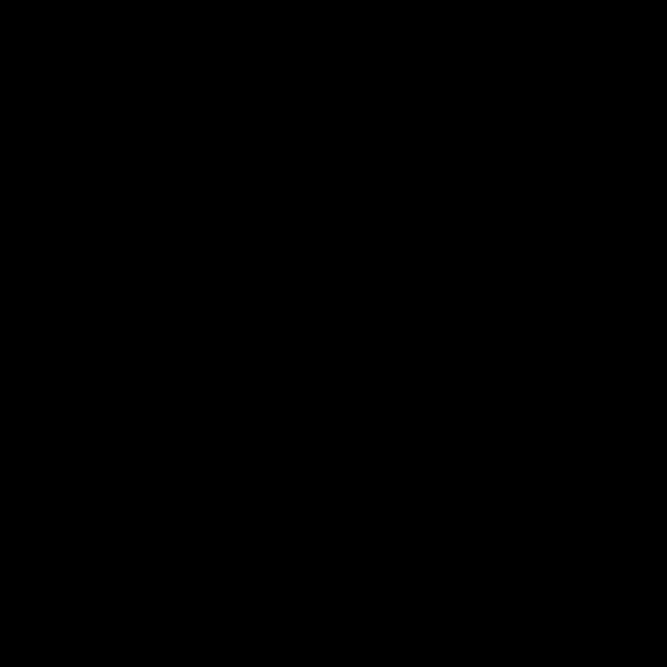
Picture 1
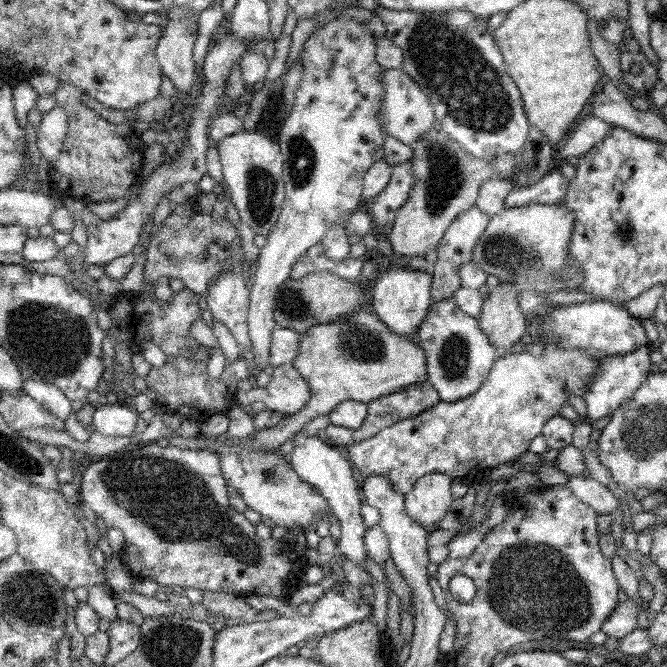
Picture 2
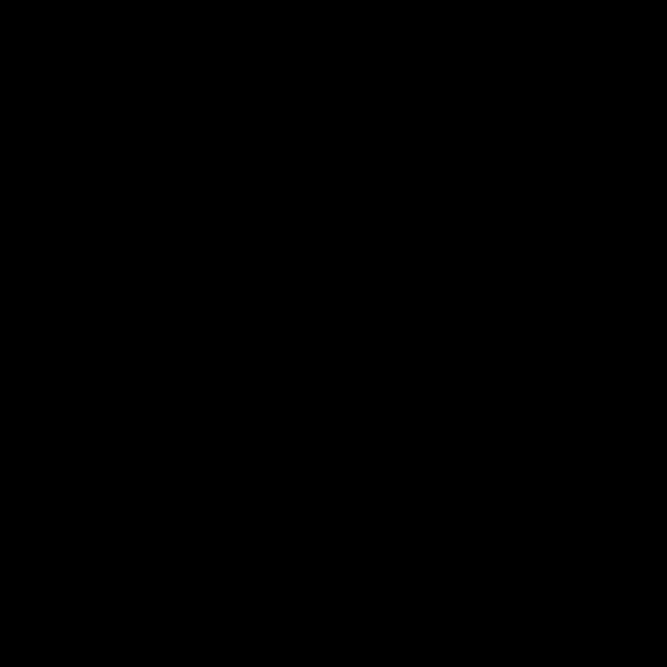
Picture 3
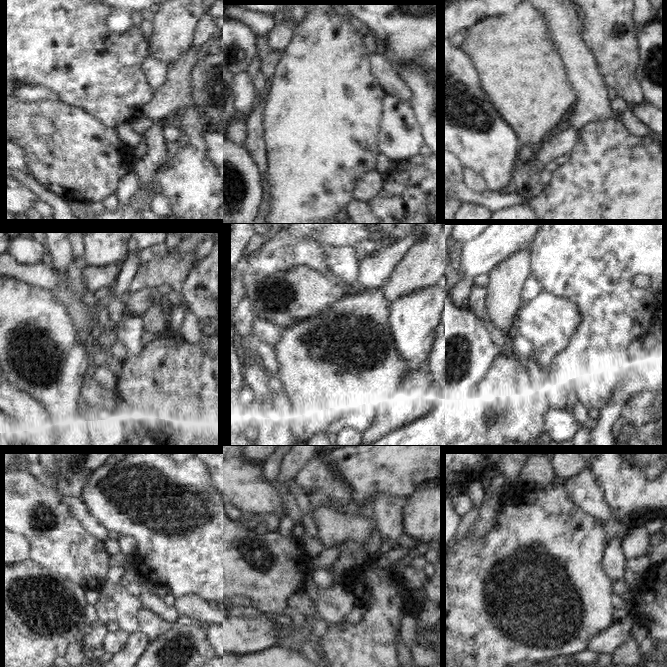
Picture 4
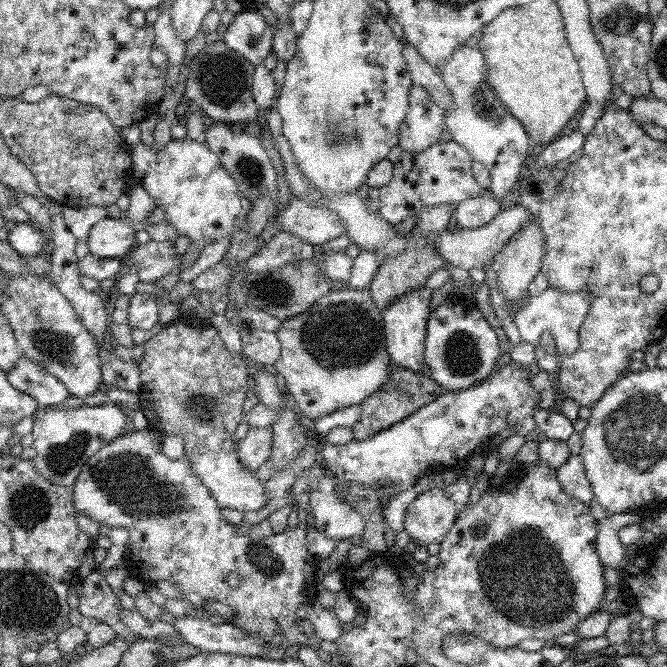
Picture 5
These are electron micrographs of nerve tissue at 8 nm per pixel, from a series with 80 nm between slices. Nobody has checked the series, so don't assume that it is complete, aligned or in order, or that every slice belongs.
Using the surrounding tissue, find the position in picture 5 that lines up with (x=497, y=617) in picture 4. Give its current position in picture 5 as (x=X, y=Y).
(x=495, y=601)

